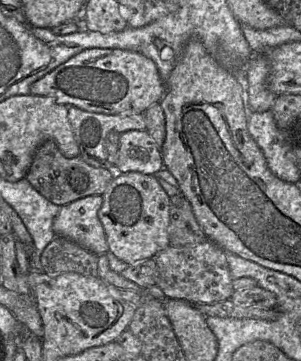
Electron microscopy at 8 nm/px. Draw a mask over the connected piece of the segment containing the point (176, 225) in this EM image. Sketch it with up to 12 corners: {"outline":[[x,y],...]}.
{"outline":[[182,193],[170,197],[168,235],[175,247],[209,240]]}

